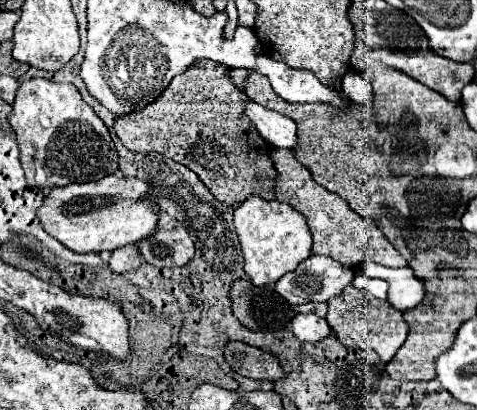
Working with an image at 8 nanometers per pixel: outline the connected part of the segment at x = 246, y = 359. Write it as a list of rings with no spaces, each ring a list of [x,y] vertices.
[[[227,343],[225,359],[231,369],[243,377],[251,377],[257,381],[279,381],[285,377],[281,361],[275,355],[247,343]]]

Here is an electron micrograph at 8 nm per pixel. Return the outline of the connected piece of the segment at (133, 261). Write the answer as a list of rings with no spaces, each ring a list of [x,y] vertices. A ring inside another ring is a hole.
[[[129,245],[129,247],[121,247],[119,251],[111,253],[109,259],[109,269],[113,273],[127,273],[127,271],[135,271],[143,265],[143,255],[139,253],[137,245]]]

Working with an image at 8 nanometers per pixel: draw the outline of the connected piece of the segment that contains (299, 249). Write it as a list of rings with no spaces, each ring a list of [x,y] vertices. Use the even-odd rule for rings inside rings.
[[[249,197],[235,209],[233,225],[241,243],[245,273],[257,287],[275,283],[285,273],[295,271],[297,265],[311,255],[311,233],[307,223],[303,215],[287,203]]]

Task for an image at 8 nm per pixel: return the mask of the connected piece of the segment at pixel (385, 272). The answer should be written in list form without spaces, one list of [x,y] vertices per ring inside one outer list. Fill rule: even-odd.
[[[363,263],[361,273],[369,277],[381,277],[389,283],[389,303],[405,313],[419,305],[425,297],[425,281],[415,277],[415,271],[411,267],[401,267],[401,269],[387,269],[377,263]]]

